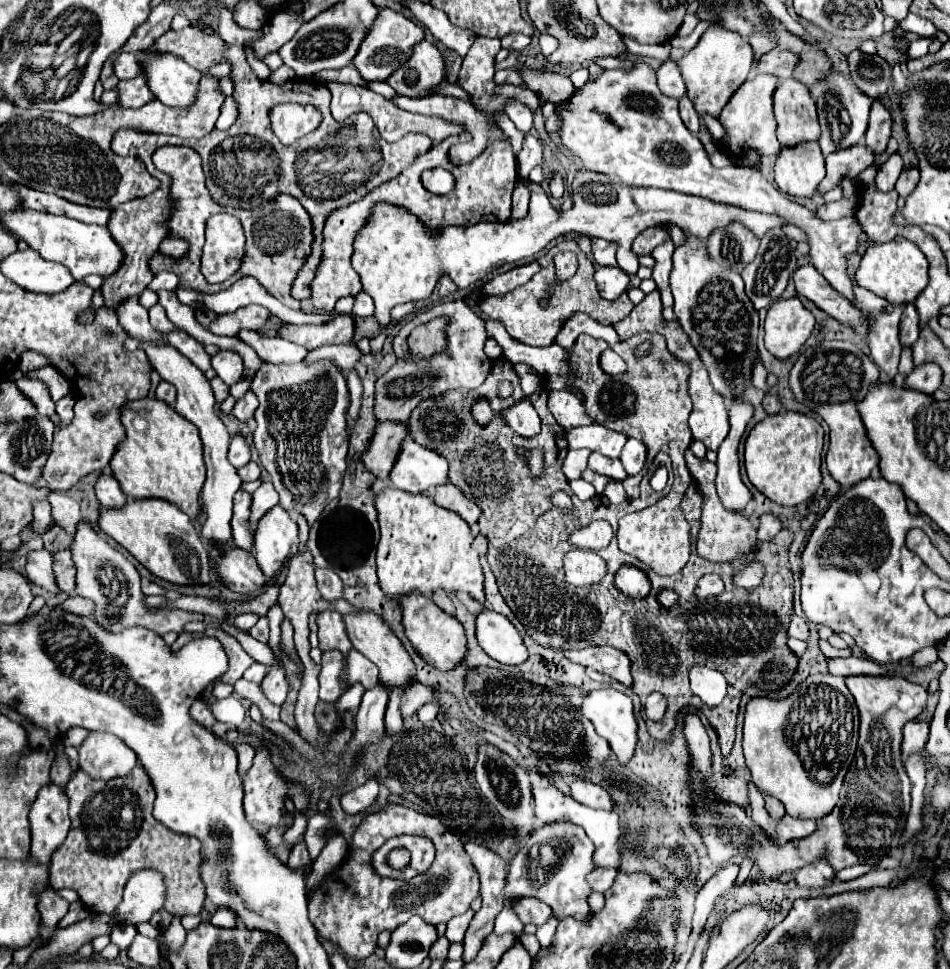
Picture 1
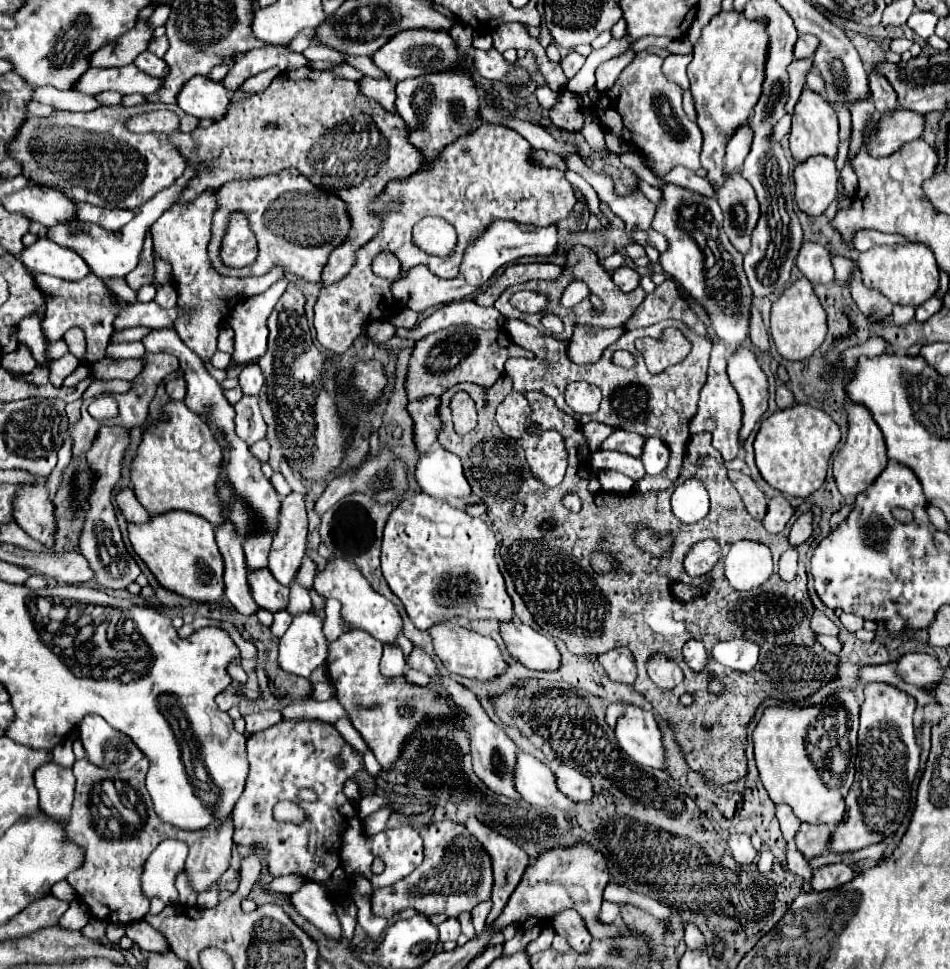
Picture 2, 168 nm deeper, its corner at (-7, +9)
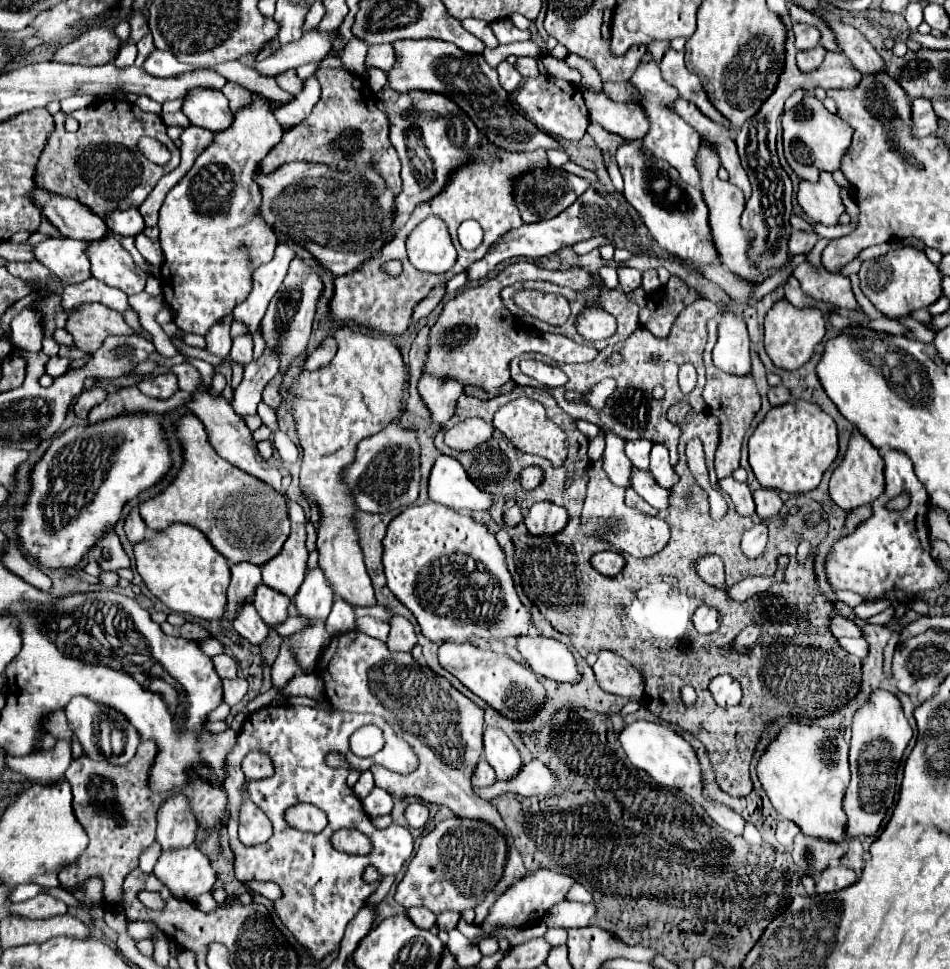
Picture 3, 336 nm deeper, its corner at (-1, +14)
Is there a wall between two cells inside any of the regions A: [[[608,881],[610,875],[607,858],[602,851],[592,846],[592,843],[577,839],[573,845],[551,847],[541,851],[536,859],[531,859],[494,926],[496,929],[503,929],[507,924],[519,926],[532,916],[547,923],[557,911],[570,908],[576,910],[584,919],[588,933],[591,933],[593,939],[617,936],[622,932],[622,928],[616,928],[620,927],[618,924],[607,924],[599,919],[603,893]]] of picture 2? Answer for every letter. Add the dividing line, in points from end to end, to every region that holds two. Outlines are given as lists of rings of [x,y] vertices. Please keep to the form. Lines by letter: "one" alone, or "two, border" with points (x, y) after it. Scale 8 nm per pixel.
A: one

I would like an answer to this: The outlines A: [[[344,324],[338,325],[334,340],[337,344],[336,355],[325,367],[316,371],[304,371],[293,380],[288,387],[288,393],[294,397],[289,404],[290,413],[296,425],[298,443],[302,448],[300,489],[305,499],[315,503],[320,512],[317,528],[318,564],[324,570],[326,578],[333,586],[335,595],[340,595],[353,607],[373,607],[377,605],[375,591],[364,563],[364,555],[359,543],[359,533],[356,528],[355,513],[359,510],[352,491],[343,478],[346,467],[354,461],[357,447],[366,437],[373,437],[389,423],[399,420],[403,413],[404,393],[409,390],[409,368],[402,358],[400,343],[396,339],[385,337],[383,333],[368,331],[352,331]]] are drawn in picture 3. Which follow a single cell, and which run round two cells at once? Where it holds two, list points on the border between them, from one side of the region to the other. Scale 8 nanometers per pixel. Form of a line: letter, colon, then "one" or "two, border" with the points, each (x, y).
A: one

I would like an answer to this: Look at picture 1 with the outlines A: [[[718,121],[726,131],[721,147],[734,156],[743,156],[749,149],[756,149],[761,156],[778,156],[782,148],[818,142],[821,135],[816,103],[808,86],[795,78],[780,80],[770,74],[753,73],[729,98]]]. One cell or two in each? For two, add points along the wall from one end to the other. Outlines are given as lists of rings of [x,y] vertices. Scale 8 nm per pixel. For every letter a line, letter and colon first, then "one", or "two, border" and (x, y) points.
A: two, border (780, 80), (773, 92), (772, 99), (773, 114), (777, 124), (775, 133), (781, 148)

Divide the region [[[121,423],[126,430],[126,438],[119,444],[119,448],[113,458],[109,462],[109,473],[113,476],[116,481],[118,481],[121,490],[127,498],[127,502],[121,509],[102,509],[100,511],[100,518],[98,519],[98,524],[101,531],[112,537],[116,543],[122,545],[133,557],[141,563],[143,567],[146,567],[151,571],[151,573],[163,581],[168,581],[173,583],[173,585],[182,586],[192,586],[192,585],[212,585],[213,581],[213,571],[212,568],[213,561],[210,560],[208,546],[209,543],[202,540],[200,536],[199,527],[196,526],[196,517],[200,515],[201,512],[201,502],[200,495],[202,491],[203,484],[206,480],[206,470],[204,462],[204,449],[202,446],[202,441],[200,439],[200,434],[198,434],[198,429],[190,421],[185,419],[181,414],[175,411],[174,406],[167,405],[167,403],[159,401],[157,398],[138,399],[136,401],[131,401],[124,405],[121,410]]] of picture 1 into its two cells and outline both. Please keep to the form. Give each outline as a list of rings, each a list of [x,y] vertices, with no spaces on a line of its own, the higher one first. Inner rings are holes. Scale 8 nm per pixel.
[[[157,398],[138,399],[124,405],[121,423],[126,430],[126,438],[109,462],[109,473],[118,481],[126,498],[133,500],[161,499],[179,507],[192,520],[201,512],[200,495],[206,480],[204,449],[198,429],[190,421],[175,411],[174,406]]]
[[[127,498],[121,509],[102,509],[98,522],[104,534],[122,545],[155,577],[182,586],[210,586],[214,582],[209,543],[202,540],[196,522],[179,507],[161,499]]]

